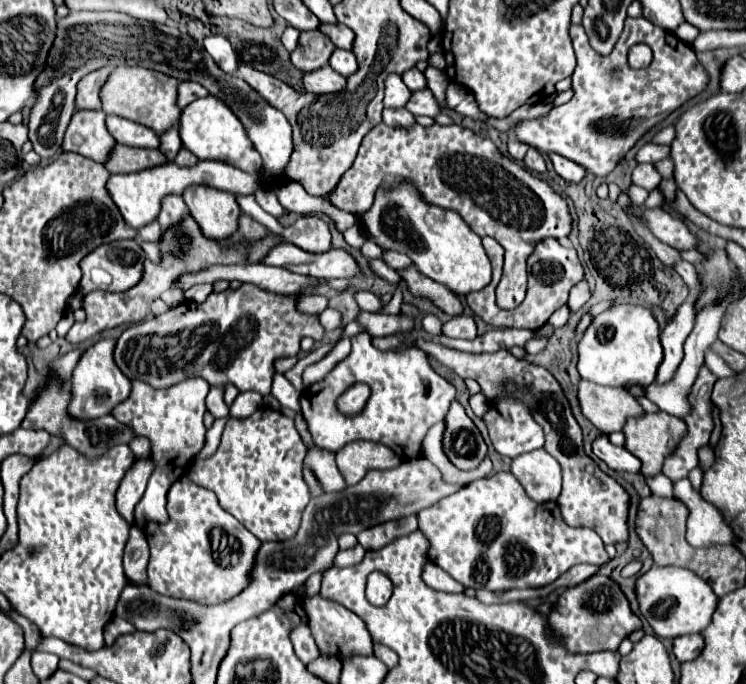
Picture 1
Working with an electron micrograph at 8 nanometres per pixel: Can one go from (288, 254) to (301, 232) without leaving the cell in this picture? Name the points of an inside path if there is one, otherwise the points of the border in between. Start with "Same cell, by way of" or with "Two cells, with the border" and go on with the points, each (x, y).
Two cells, with the border (285, 242), (292, 243), (292, 245), (296, 245), (296, 247), (300, 247), (300, 249), (303, 249), (304, 251), (313, 254), (324, 254), (331, 248)

